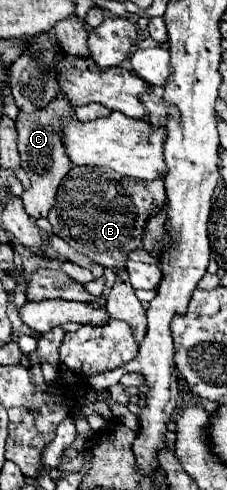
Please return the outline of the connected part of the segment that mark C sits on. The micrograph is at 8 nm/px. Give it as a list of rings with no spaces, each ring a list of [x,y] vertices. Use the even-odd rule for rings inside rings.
[[[62,96],[54,98],[44,110],[36,110],[30,114],[20,112],[16,120],[18,130],[18,152],[22,158],[22,168],[30,178],[30,188],[22,192],[24,208],[30,218],[44,218],[48,216],[50,208],[56,200],[56,190],[60,186],[60,180],[70,172],[72,162],[68,162],[68,156],[64,154],[64,146],[60,142],[60,120],[72,114],[72,106],[68,108],[68,102],[64,102]]]

